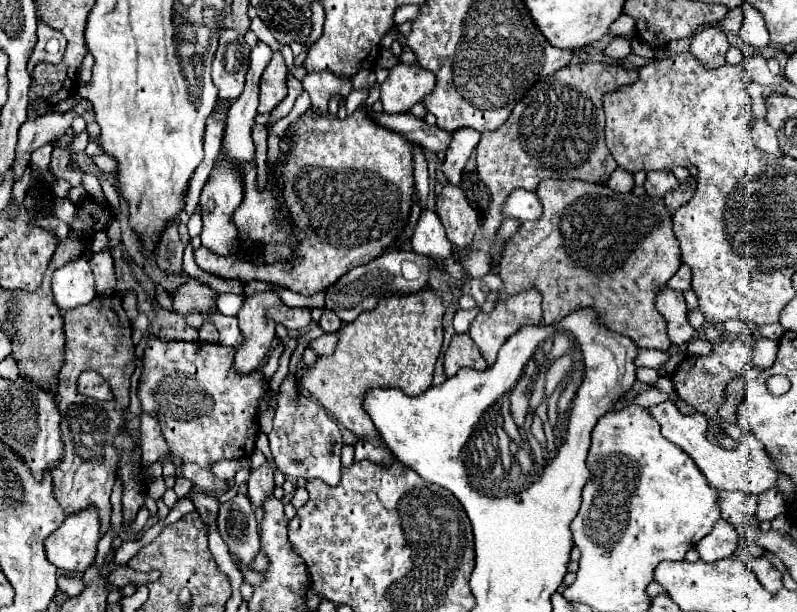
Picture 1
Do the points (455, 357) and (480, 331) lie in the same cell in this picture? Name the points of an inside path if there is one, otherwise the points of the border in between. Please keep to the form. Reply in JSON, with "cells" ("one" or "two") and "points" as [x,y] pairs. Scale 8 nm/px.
{"cells":"two","points":[[468,332],[474,343],[480,348],[489,366]]}

